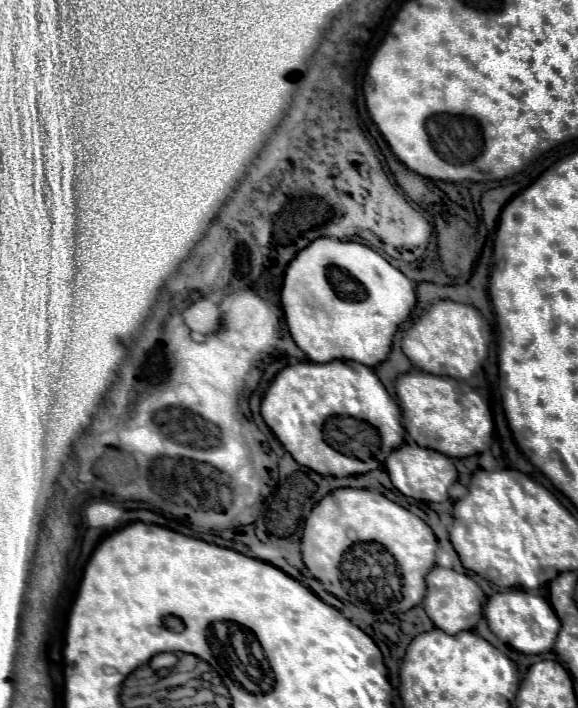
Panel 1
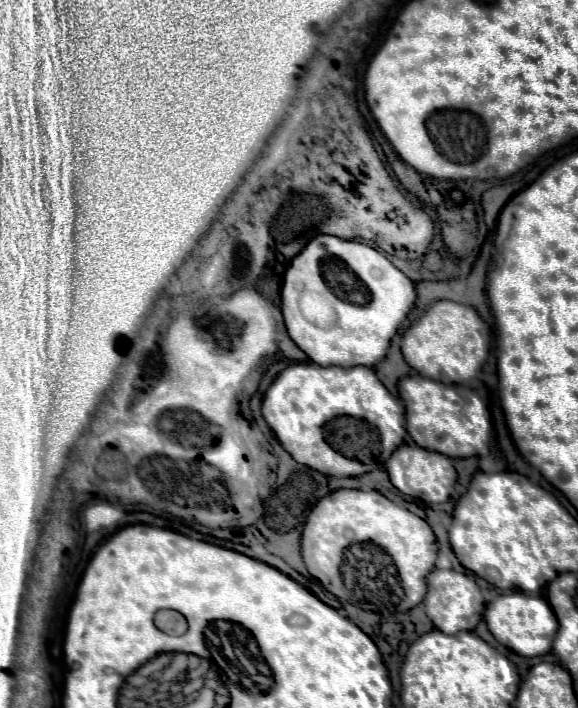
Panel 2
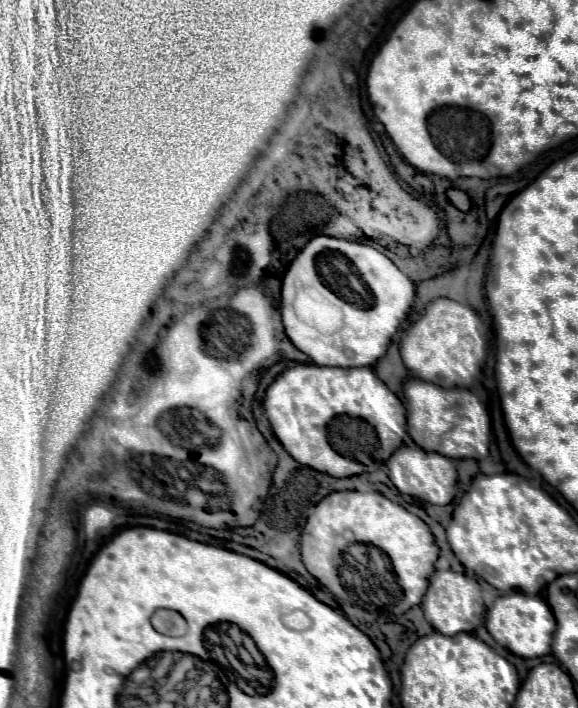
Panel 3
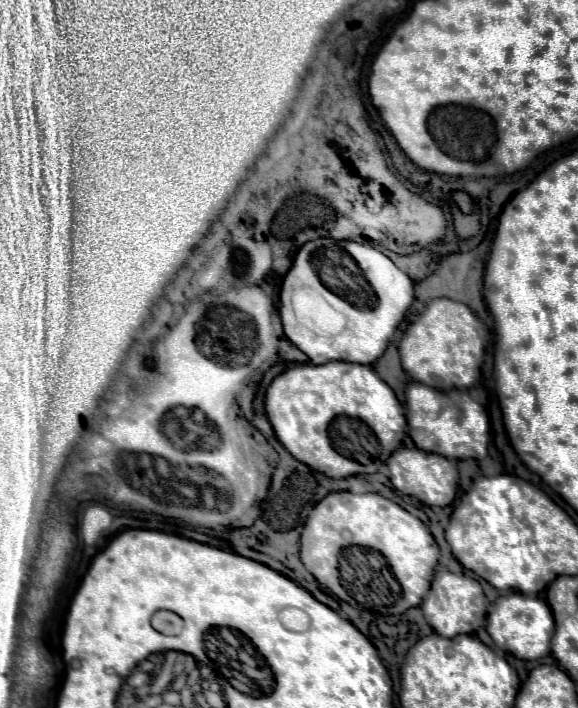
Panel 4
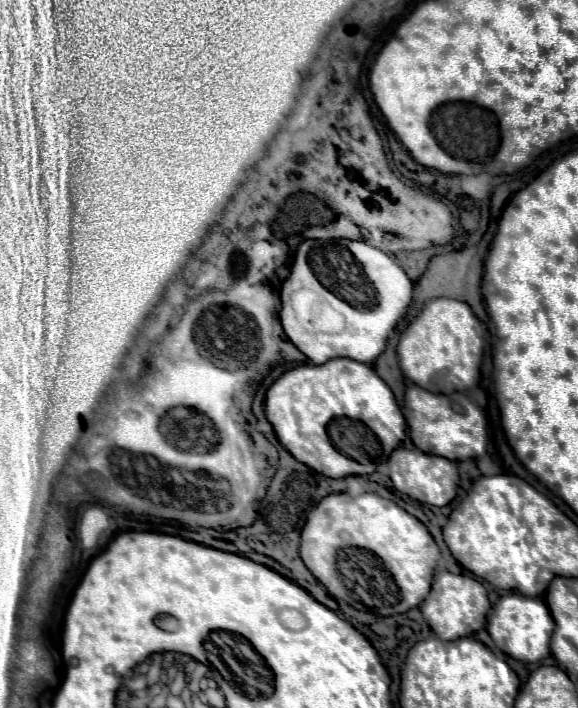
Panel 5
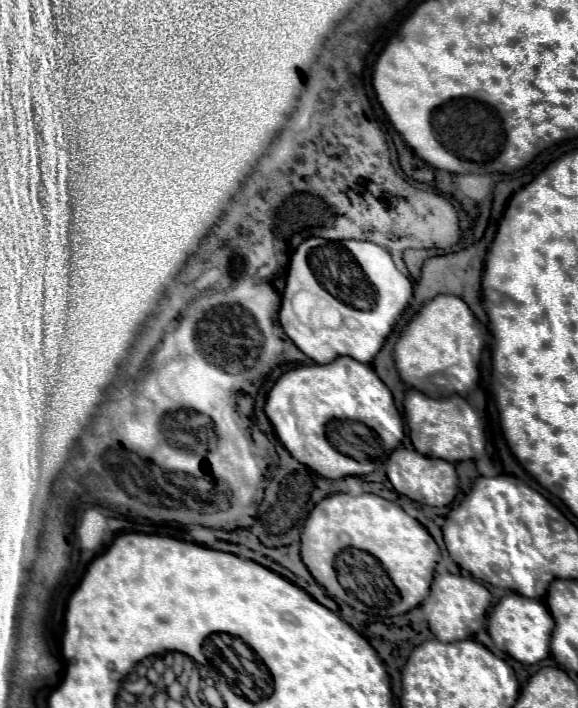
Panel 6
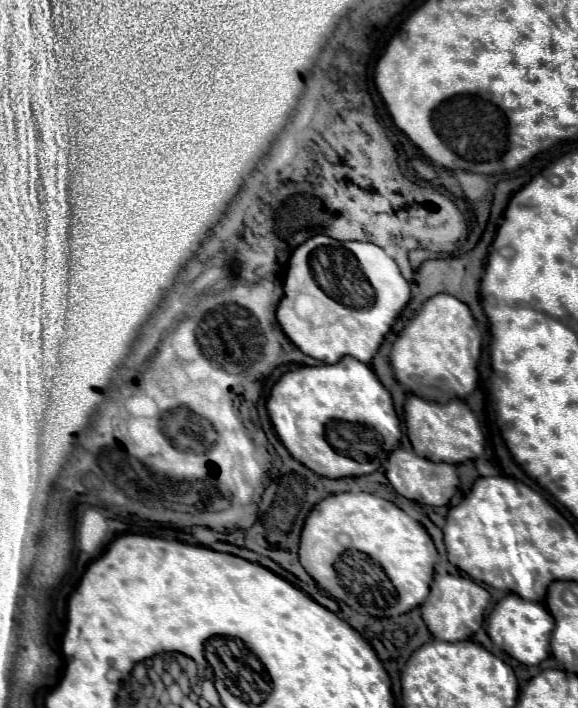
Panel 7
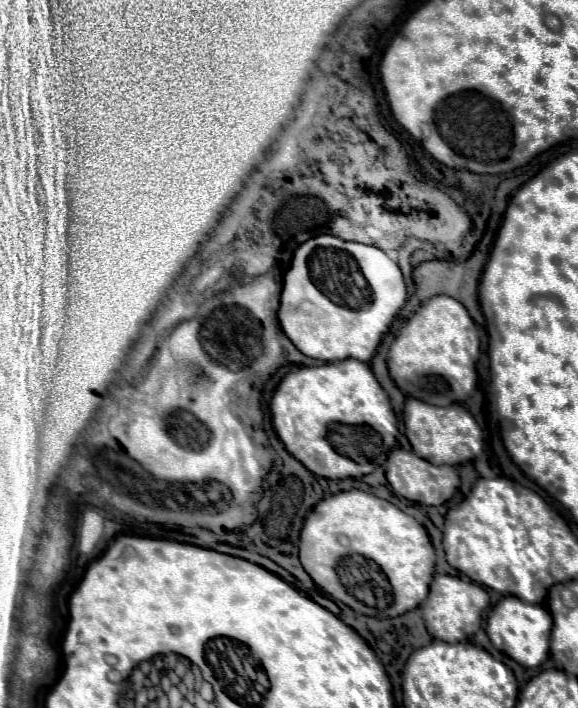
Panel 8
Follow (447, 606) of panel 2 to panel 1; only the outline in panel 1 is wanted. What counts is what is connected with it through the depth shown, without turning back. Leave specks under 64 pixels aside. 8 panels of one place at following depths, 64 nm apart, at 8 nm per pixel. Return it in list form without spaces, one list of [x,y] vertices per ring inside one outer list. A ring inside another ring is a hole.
[[[434,566],[432,572],[428,572],[428,576],[426,576],[426,584],[428,584],[428,592],[426,592],[422,606],[436,628],[444,630],[446,634],[458,634],[462,630],[474,630],[478,620],[482,618],[484,592],[470,576],[458,574],[458,572],[448,570],[448,568]]]

